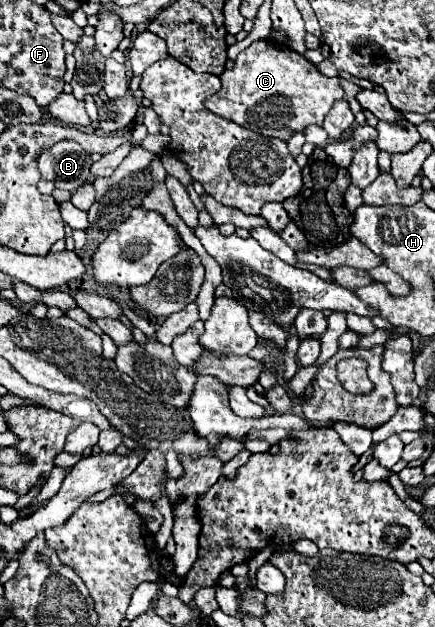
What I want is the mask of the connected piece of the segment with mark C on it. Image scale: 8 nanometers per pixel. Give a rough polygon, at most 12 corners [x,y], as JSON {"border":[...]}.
{"border":[[259,40],[205,108],[289,140],[345,96],[339,76]]}

